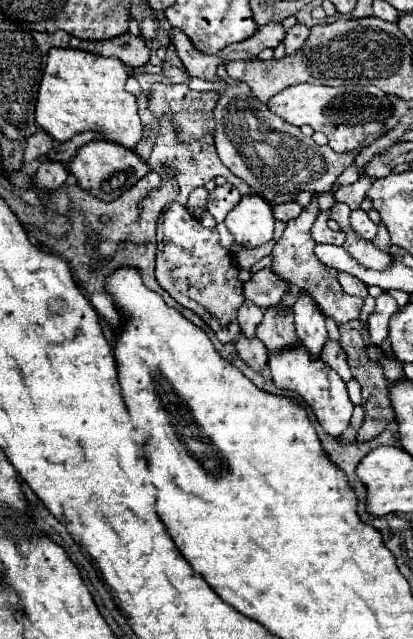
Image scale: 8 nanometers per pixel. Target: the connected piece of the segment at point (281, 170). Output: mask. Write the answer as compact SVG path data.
M240 82L236 86L228 86L228 92L220 96L220 100L214 108L214 120L216 120L214 142L216 142L220 160L224 162L226 168L232 170L232 174L236 174L240 180L244 180L250 188L254 188L270 204L284 204L284 202L294 200L296 188L316 188L316 192L330 192L332 184L338 180L338 176L344 172L344 168L352 164L355 155L379 138L379 134L371 134L353 152L342 154L334 152L330 146L318 146L312 138L304 136L298 126L284 122L280 116L270 112L266 104L258 102L258 98L252 96L250 88L244 82Z

